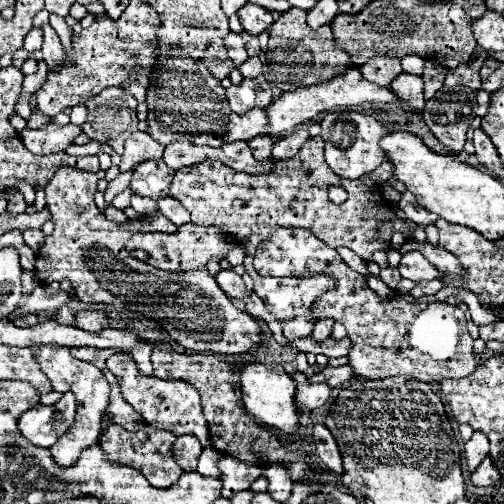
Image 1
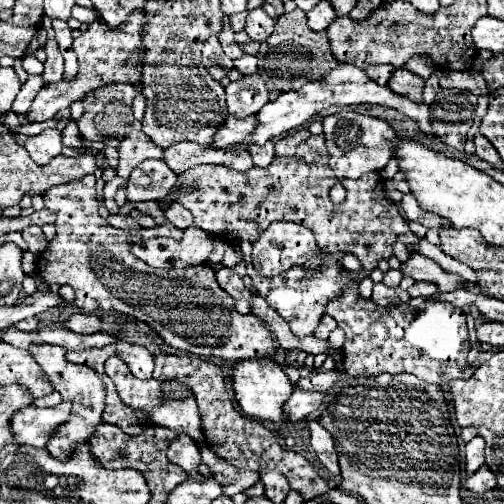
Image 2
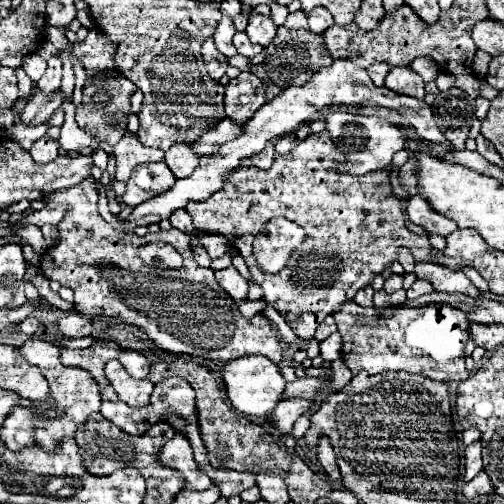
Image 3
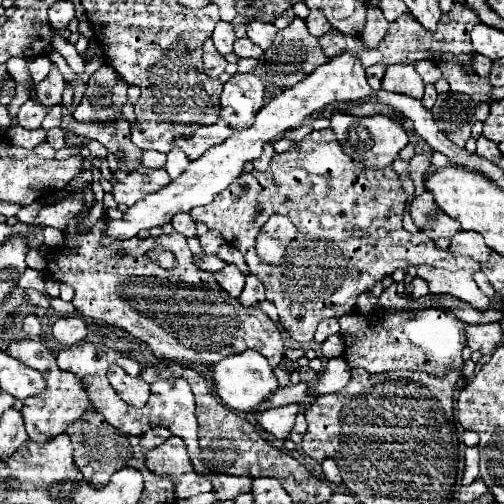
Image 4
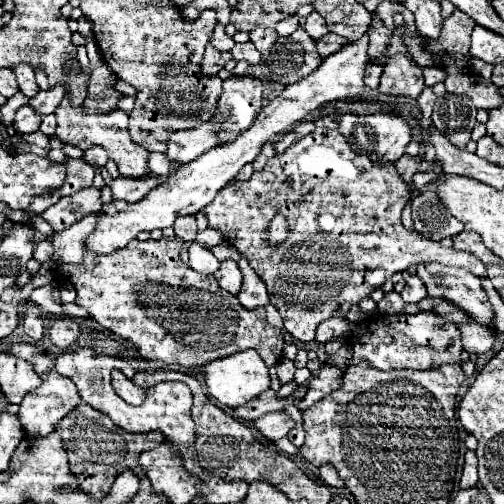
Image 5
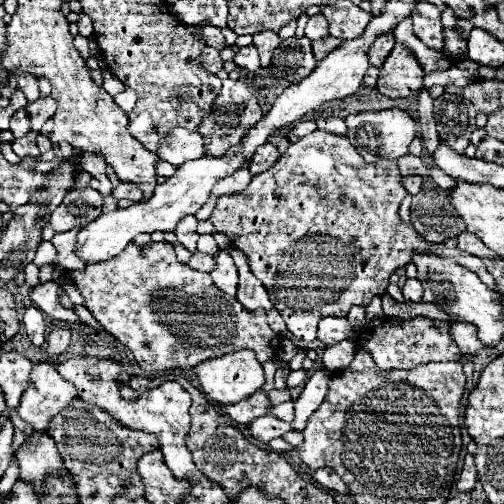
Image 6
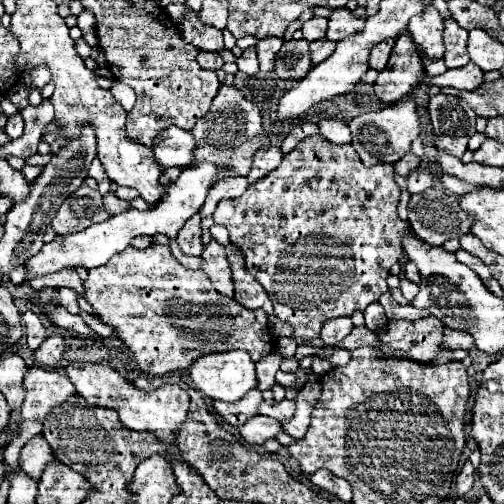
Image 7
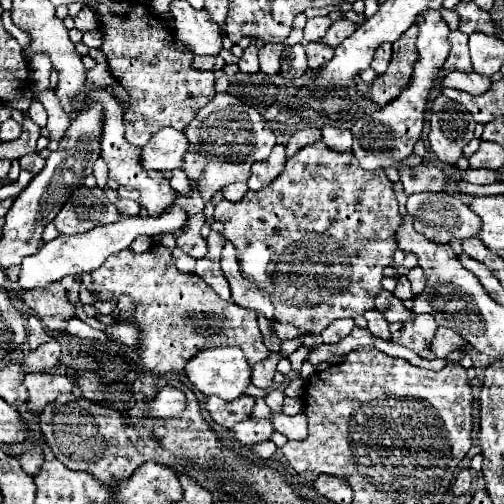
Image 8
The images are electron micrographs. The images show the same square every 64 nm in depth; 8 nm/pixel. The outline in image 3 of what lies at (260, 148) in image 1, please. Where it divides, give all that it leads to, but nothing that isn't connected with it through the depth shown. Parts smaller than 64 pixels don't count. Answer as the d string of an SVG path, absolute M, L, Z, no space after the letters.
M268 142L266 148L258 156L252 158L252 166L260 168L260 170L268 170L272 166L272 160L274 160L274 144Z

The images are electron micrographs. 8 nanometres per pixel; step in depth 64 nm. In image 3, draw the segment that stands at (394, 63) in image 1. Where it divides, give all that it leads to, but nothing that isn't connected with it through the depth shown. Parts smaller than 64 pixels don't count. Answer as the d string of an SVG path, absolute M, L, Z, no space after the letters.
M372 64L370 68L366 68L368 76L374 80L374 84L376 84L376 86L382 86L382 84L384 84L384 78L386 78L388 70L390 70L390 66L388 66L388 64Z

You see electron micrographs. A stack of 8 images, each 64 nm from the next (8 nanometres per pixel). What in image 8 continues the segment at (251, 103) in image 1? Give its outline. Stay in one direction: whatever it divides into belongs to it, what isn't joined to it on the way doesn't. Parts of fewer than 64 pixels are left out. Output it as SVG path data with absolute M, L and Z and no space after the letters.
M226 92L216 94L210 104L196 114L188 128L184 128L184 136L188 136L188 156L184 158L182 170L186 172L188 182L196 180L196 184L200 184L200 194L206 202L224 186L246 182L252 164L264 160L278 144L268 122L254 108Z

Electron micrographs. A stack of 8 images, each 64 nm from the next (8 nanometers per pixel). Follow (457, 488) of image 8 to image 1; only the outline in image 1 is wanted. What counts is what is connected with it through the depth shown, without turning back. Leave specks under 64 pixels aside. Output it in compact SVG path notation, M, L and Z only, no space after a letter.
M474 432L474 436L466 442L466 464L468 470L476 470L480 466L480 462L488 456L488 438L484 436L484 432Z

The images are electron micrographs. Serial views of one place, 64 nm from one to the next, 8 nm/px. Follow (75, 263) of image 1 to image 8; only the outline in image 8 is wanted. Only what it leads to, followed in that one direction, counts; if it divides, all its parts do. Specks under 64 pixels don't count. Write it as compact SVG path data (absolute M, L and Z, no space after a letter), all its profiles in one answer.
M152 246L144 254L120 250L92 272L92 282L98 290L94 294L98 300L118 300L114 312L122 324L140 324L142 344L138 354L144 366L156 374L182 370L198 350L208 346L238 346L244 350L248 364L270 356L262 342L256 314L222 300L200 276L178 272L174 256L166 246Z

